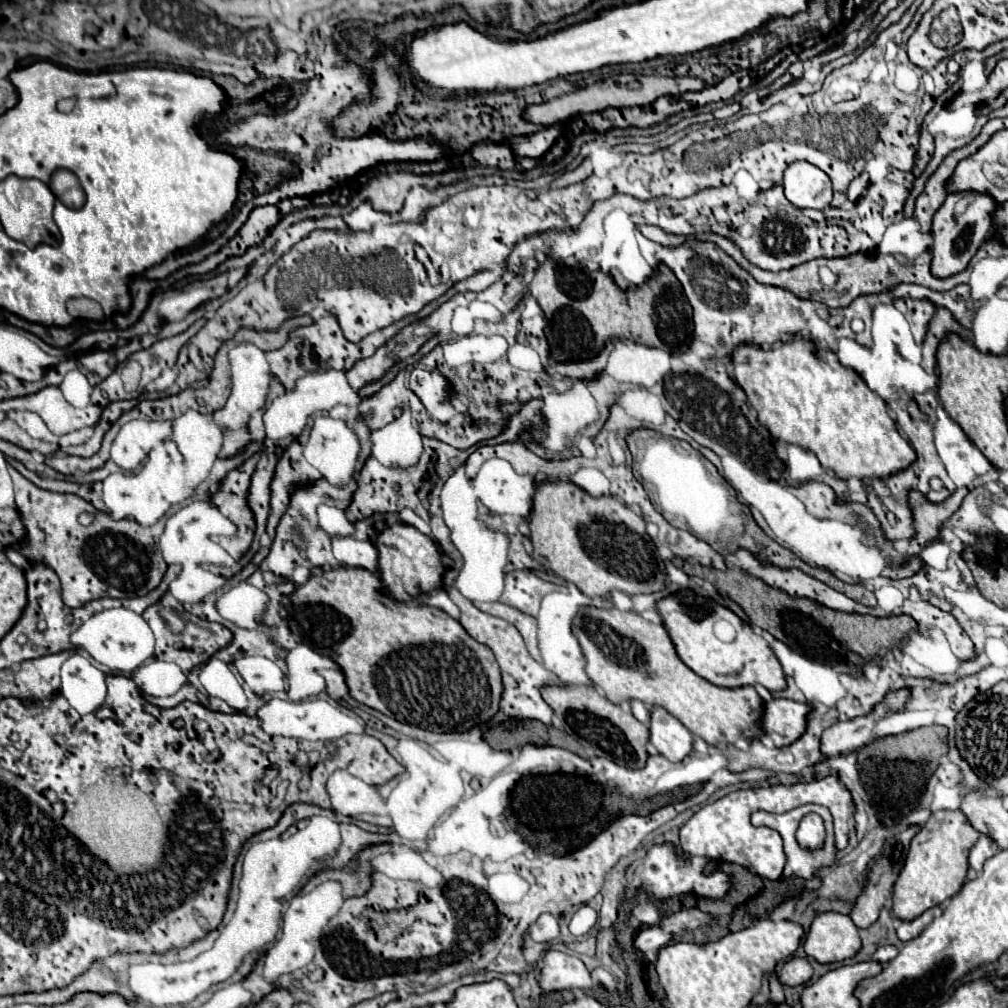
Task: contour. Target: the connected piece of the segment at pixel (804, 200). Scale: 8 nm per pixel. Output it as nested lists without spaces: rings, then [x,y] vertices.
[[[807,161],[791,163],[785,169],[783,187],[785,197],[799,209],[825,209],[833,197],[829,177]]]

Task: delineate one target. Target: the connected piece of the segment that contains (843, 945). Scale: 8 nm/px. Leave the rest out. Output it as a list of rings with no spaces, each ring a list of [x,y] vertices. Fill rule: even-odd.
[[[821,913],[815,917],[807,939],[805,953],[817,963],[837,963],[853,957],[861,949],[859,929],[847,915]]]

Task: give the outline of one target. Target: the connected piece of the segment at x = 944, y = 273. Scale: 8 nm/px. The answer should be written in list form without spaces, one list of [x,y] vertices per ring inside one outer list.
[[[959,193],[959,195],[947,195],[945,203],[937,209],[933,215],[931,225],[931,275],[937,279],[951,277],[955,273],[961,273],[969,259],[975,255],[975,251],[987,241],[991,233],[991,211],[997,207],[993,199],[987,199],[987,195],[975,195],[975,193]]]

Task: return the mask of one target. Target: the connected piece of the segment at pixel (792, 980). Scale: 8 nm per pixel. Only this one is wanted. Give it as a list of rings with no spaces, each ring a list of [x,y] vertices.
[[[789,959],[787,963],[783,963],[783,969],[779,973],[779,983],[787,985],[787,987],[797,987],[797,985],[807,985],[809,979],[813,975],[813,969],[809,965],[809,961],[805,959]]]

